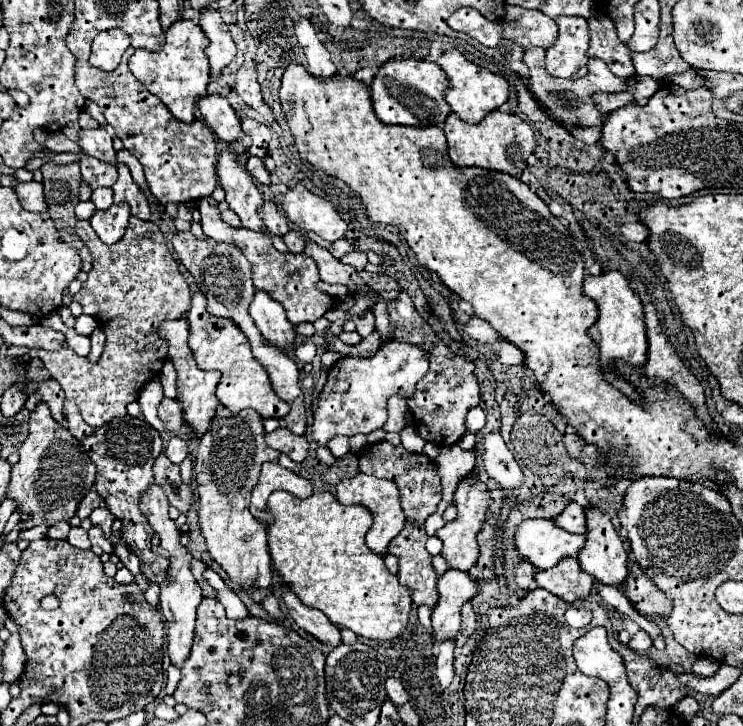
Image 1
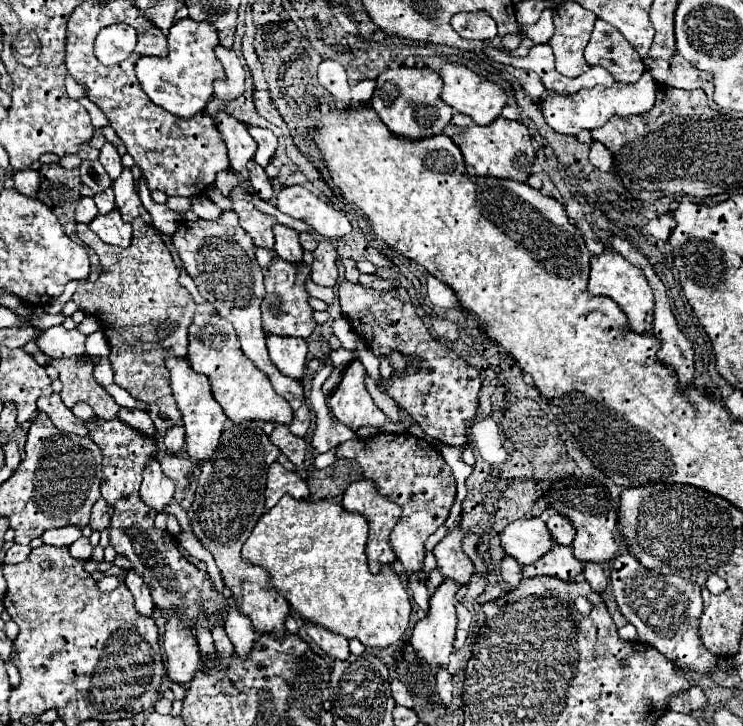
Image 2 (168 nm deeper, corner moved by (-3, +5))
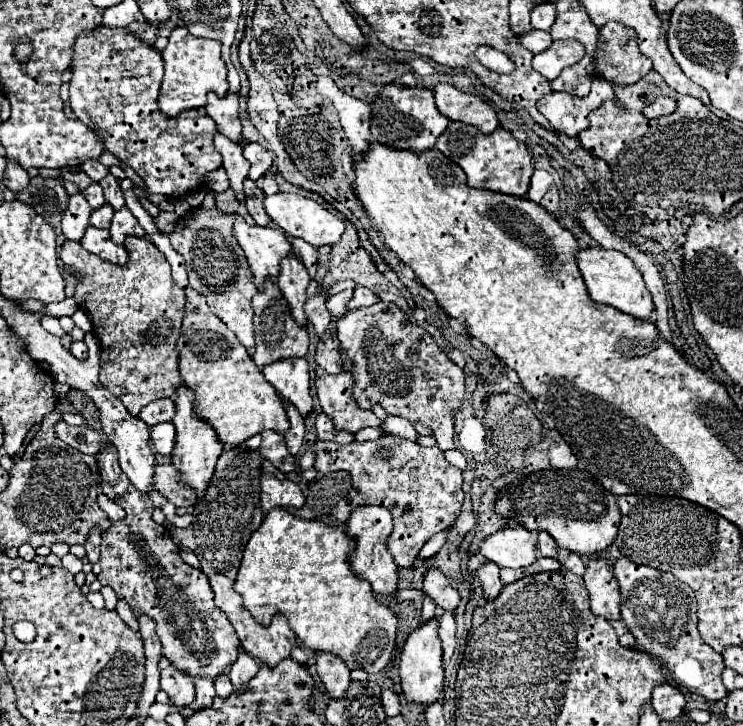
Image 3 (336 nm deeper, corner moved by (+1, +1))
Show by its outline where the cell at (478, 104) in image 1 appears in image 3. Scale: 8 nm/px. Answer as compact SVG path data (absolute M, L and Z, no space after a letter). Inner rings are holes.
M437 83L433 91L435 91L435 105L447 119L473 125L481 133L493 133L499 127L497 113L481 97L463 93L451 83Z

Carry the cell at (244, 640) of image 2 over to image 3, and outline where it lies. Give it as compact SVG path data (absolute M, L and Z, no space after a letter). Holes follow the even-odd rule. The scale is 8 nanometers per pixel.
M243 647L237 649L239 655L237 655L237 661L231 665L231 671L229 671L229 677L231 677L231 683L233 687L245 687L247 679L251 679L257 669L259 669L259 659L251 659L251 655L247 655L247 651L243 651Z

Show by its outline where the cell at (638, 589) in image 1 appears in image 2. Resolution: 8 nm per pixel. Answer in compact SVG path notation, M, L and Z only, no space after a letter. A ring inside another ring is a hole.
M621 553L613 559L609 579L619 611L631 625L635 625L639 641L655 647L677 669L691 669L701 675L711 675L715 671L719 657L707 651L699 639L703 601L697 583L679 575L659 575L657 571L643 567L631 553Z

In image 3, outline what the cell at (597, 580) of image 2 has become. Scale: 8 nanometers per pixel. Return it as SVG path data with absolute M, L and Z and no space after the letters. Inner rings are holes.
M559 549L557 559L559 559L559 563L561 563L565 569L569 569L571 573L575 573L575 575L579 575L579 577L583 575L585 563L583 563L583 559L581 559L579 555L575 555L575 553L567 551L567 549Z

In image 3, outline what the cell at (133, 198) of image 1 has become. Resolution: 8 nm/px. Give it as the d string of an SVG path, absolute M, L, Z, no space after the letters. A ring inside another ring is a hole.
M127 207L115 211L113 215L113 221L111 221L111 239L115 243L123 243L123 239L127 235L135 235L135 237L145 237L145 231L143 227L139 225L139 221L135 221L135 217L131 215L131 211Z

